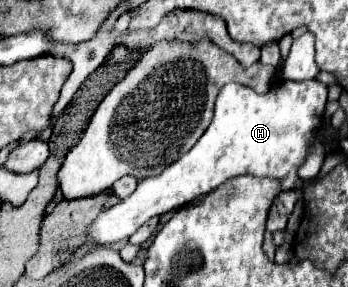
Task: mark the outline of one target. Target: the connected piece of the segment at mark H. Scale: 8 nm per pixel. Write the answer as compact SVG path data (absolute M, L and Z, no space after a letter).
M318 80L282 82L266 94L258 94L238 82L226 84L216 98L214 118L194 148L160 174L140 180L138 188L122 202L104 208L86 228L82 246L106 246L124 238L128 240L152 216L188 204L192 198L208 194L240 174L272 176L282 180L282 190L292 190L298 180L296 170L316 136L327 101L328 86Z

